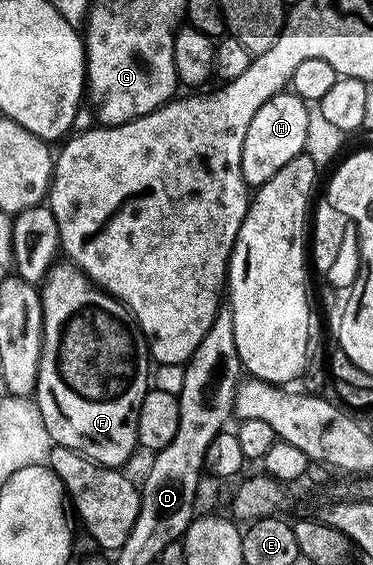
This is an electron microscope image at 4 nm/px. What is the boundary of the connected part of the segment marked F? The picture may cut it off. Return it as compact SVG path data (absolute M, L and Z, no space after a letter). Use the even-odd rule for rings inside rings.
M59 261L48 271L46 279L41 284L41 298L43 300L43 329L49 329L49 343L43 343L41 349L39 376L35 382L33 398L35 404L41 409L41 417L45 417L45 429L49 429L52 444L73 449L103 467L122 468L137 448L139 410L142 407L143 398L149 390L149 375L139 375L127 387L109 387L109 393L107 393L107 385L105 385L105 391L93 389L93 391L87 393L89 397L85 397L85 399L77 397L73 393L67 393L67 387L57 385L57 379L53 383L53 361L51 361L53 357L51 355L53 355L53 345L57 343L57 333L59 333L57 329L59 329L61 321L67 317L67 313L71 313L73 309L77 309L85 303L99 301L99 305L109 305L107 303L107 292L96 287L74 263Z

